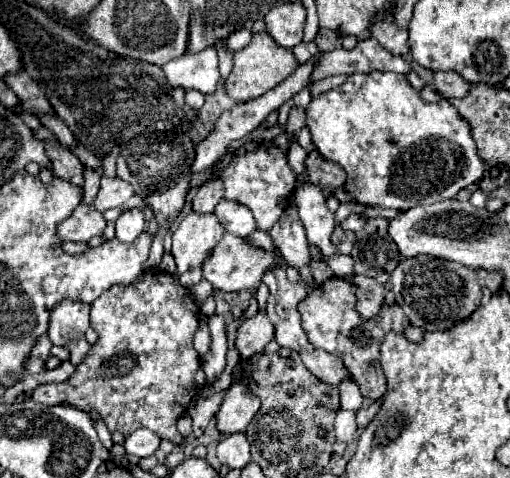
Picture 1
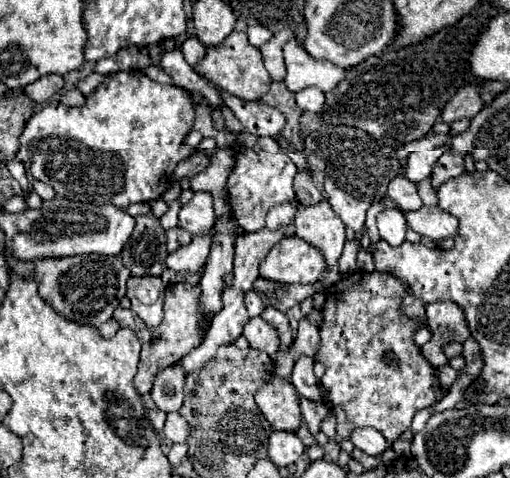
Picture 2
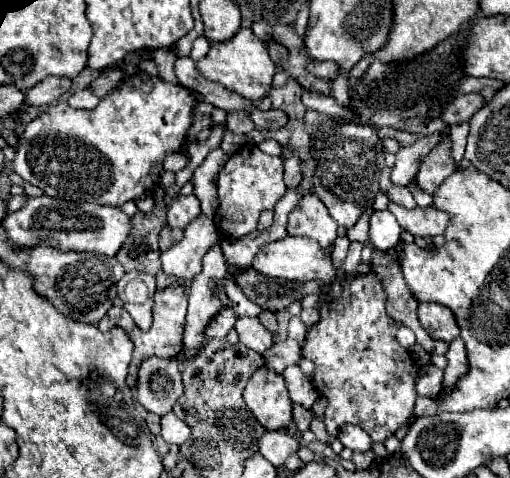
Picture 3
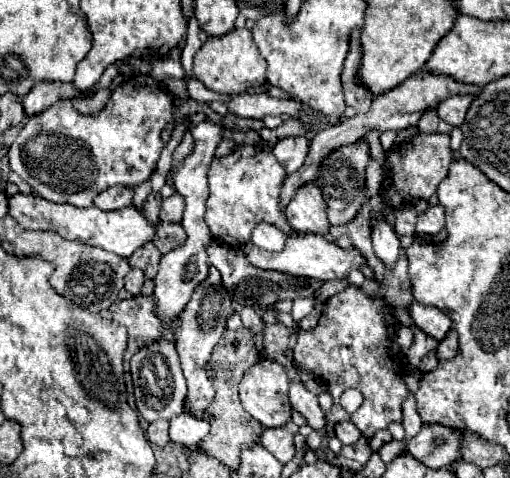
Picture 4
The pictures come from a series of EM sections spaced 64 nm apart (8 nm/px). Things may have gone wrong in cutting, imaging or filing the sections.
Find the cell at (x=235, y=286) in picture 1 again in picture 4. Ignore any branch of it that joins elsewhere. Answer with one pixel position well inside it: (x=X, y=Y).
(x=313, y=257)

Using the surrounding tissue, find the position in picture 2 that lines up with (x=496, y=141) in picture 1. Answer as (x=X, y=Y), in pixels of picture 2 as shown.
(x=5, y=141)

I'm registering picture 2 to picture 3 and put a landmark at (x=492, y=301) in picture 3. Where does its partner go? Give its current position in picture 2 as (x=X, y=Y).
(x=500, y=301)

